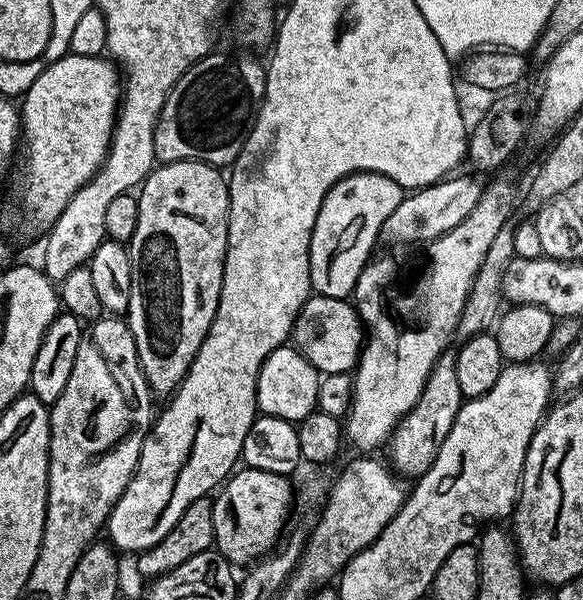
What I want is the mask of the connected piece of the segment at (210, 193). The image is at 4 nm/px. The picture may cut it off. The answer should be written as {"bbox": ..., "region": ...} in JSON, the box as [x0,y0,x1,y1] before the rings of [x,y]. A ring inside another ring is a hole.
{"bbox":[127,160,229,398],"region":[[[176,160],[170,164],[154,167],[153,171],[145,177],[139,188],[137,205],[139,206],[139,222],[135,225],[135,234],[127,242],[129,257],[131,258],[131,270],[127,274],[127,291],[129,294],[127,323],[135,338],[137,361],[141,363],[141,369],[149,383],[150,392],[153,393],[154,397],[168,398],[184,382],[187,370],[193,359],[197,357],[199,346],[203,346],[203,342],[211,330],[211,322],[217,313],[217,303],[225,273],[225,251],[229,245],[229,181],[226,173],[220,167],[194,160]]]}

